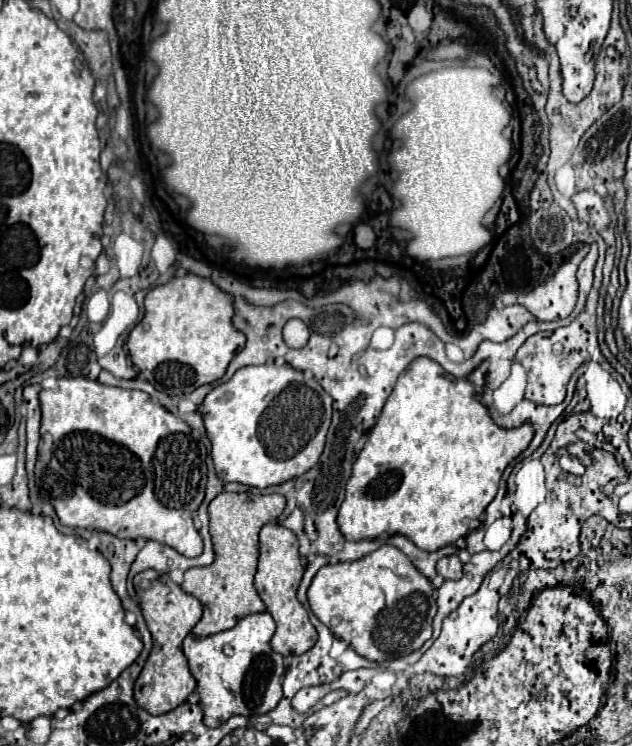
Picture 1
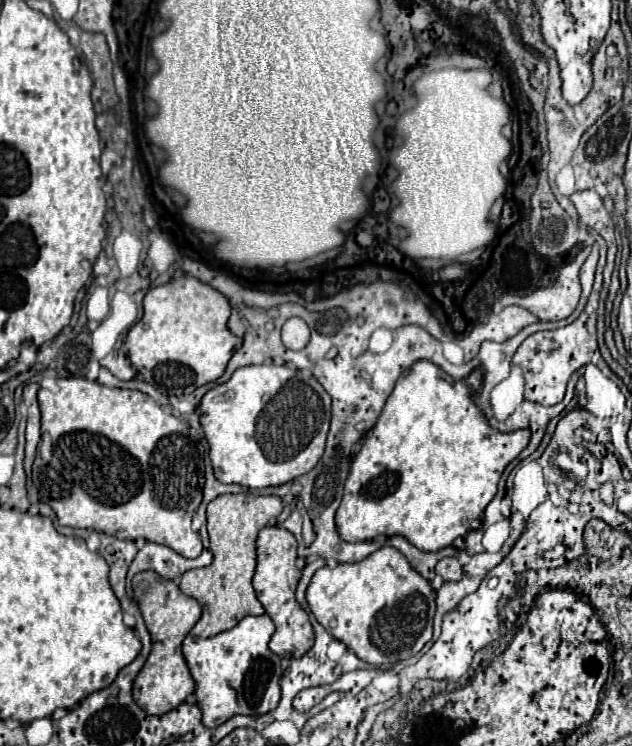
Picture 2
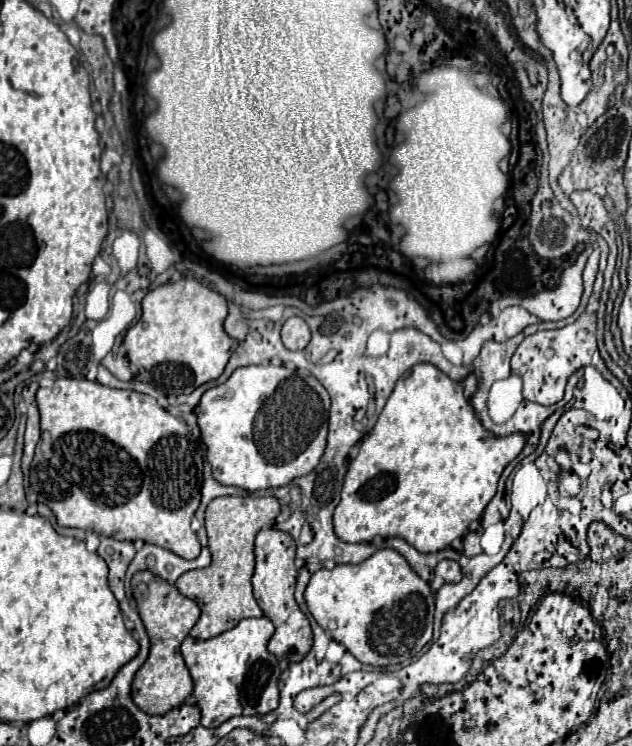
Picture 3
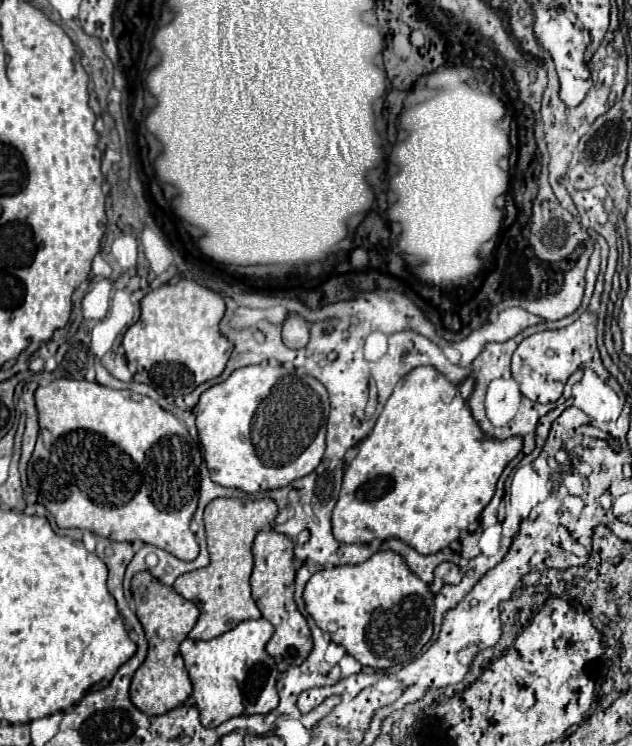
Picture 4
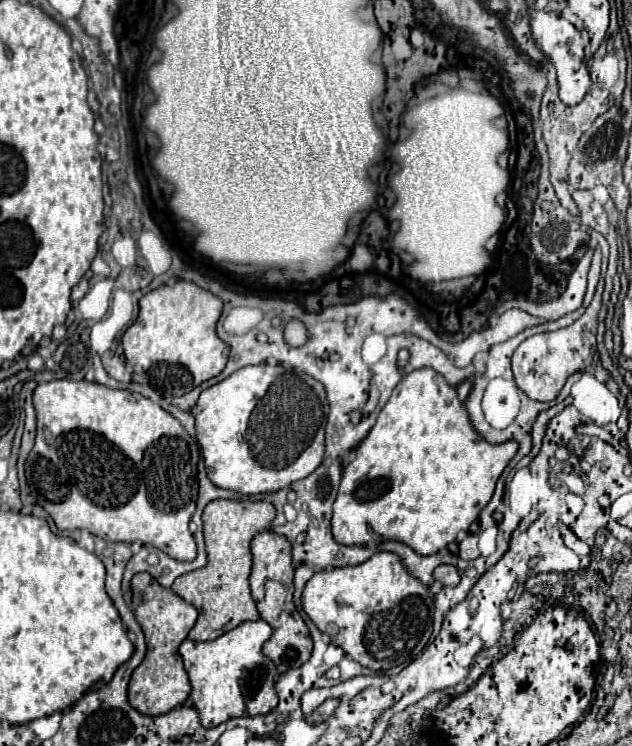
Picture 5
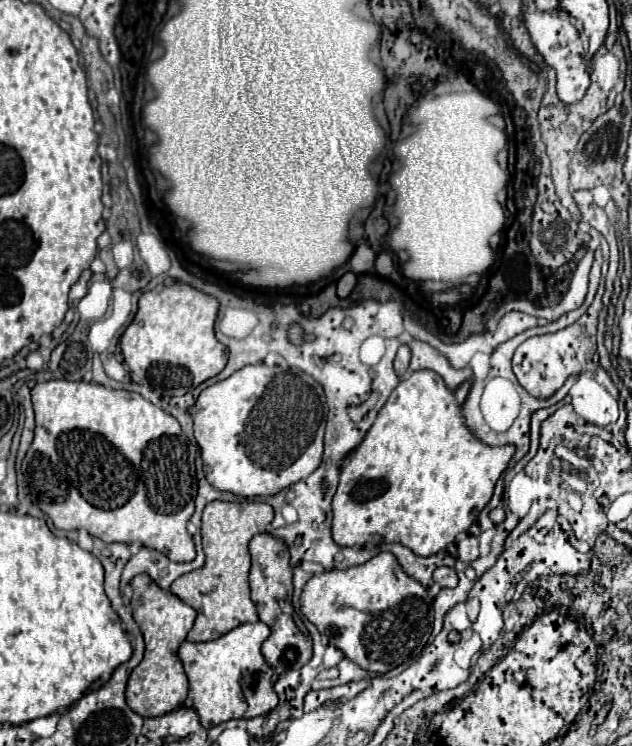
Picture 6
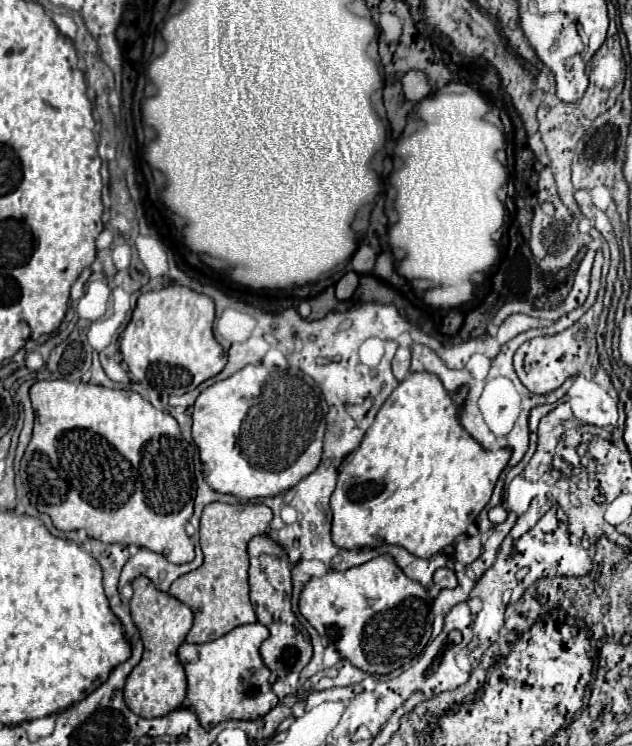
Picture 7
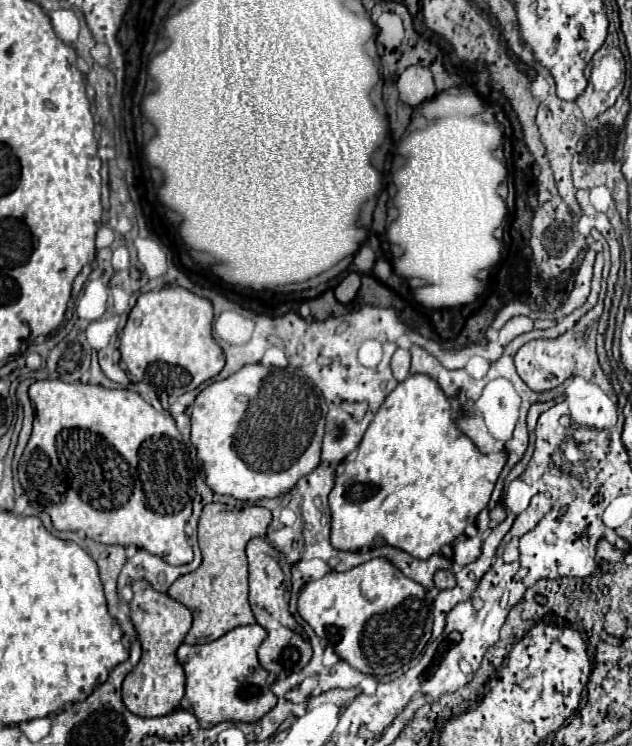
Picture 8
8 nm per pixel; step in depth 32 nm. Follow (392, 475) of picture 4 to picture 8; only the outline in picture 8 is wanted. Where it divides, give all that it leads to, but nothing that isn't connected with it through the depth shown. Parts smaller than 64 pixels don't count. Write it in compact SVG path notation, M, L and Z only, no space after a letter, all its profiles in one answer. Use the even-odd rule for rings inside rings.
M408 376L386 396L358 446L356 458L344 466L340 476L336 476L328 496L332 512L330 544L336 550L348 552L360 550L362 544L382 538L388 546L418 560L426 560L444 544L452 544L454 538L464 534L468 524L476 522L476 516L490 502L490 494L504 464L506 452L476 452L472 440L464 436L450 418L450 400L430 376Z

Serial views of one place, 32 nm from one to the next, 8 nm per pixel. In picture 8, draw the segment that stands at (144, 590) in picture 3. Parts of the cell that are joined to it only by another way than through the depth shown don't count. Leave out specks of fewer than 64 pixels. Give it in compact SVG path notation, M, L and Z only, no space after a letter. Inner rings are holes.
M146 580L132 584L132 592L134 596L128 604L130 620L142 644L142 658L122 682L122 702L132 714L142 718L166 716L174 712L184 698L186 678L184 668L176 660L176 648L184 642L184 636L192 626L192 614L184 604L172 600L168 594L156 592Z

